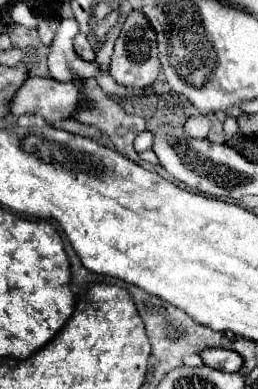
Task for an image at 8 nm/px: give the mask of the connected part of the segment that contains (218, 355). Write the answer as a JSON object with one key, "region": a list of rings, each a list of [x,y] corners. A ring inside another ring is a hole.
{"region":[[[204,348],[200,352],[200,358],[206,366],[224,372],[238,372],[242,368],[242,358],[234,350],[226,348]]]}

